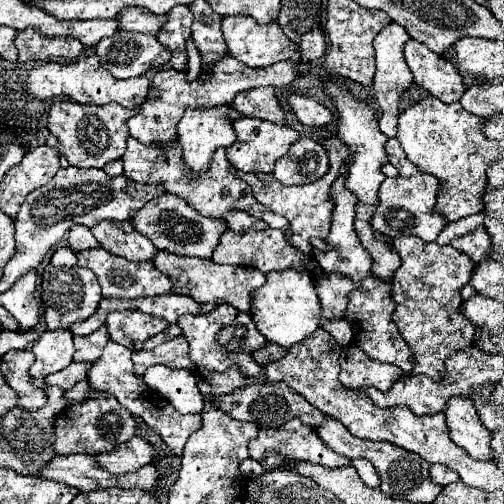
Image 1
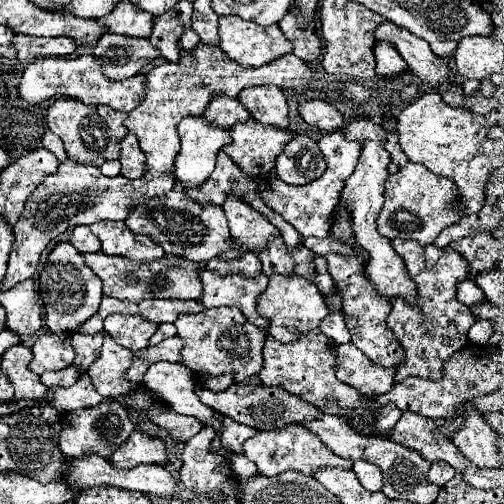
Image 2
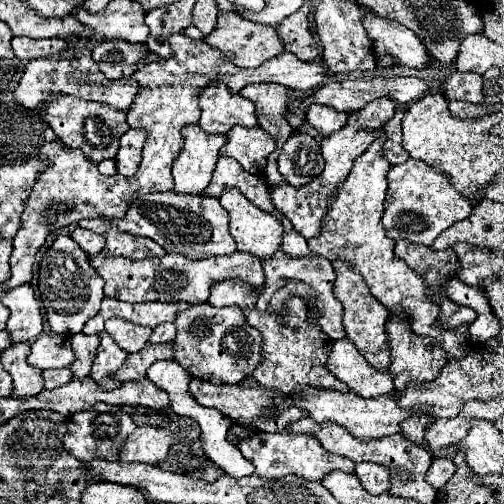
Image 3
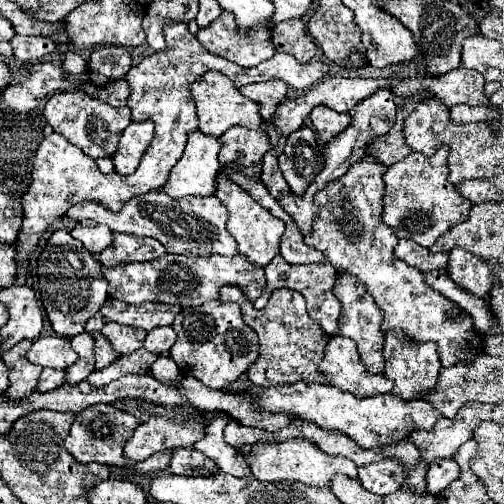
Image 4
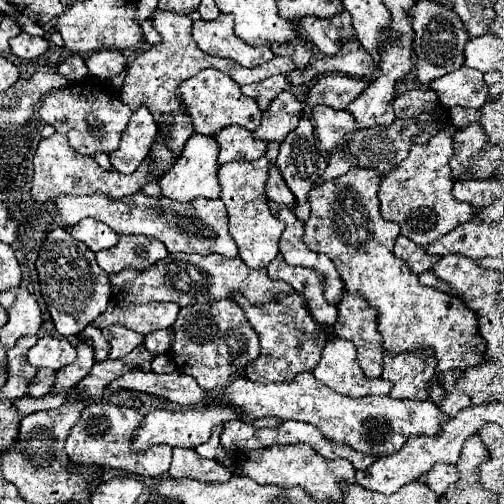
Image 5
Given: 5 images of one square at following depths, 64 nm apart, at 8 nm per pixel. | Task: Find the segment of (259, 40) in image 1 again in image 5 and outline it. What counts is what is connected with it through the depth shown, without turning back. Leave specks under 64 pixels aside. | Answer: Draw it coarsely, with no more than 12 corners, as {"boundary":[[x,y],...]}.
{"boundary":[[220,14],[194,22],[200,50],[246,68],[274,56],[268,46],[248,46],[234,34],[234,20]]}

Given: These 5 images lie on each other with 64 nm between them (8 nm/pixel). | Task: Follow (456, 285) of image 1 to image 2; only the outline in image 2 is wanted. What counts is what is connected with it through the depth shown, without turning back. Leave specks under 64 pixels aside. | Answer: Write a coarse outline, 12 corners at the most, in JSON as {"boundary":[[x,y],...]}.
{"boundary":[[392,240],[414,304],[388,328],[404,348],[396,382],[440,380],[476,322],[456,300],[468,262],[456,250]]}

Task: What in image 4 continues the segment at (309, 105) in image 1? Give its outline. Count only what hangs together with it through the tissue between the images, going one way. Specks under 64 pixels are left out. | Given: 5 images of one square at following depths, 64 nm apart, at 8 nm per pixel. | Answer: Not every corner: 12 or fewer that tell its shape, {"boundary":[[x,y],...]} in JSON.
{"boundary":[[326,106],[310,112],[322,142],[332,140],[350,124],[350,116]]}

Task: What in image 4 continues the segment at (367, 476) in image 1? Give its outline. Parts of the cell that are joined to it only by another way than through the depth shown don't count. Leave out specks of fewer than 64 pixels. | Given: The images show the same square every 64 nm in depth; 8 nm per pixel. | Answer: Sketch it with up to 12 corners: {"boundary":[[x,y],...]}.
{"boundary":[[396,460],[358,468],[362,486],[378,496],[396,492],[406,474]]}

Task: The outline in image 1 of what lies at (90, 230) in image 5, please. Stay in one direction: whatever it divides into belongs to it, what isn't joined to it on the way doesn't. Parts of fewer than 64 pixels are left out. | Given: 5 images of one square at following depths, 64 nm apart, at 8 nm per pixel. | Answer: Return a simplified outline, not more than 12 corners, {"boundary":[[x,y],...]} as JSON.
{"boundary":[[74,226],[68,246],[74,252],[98,248],[90,228]]}

